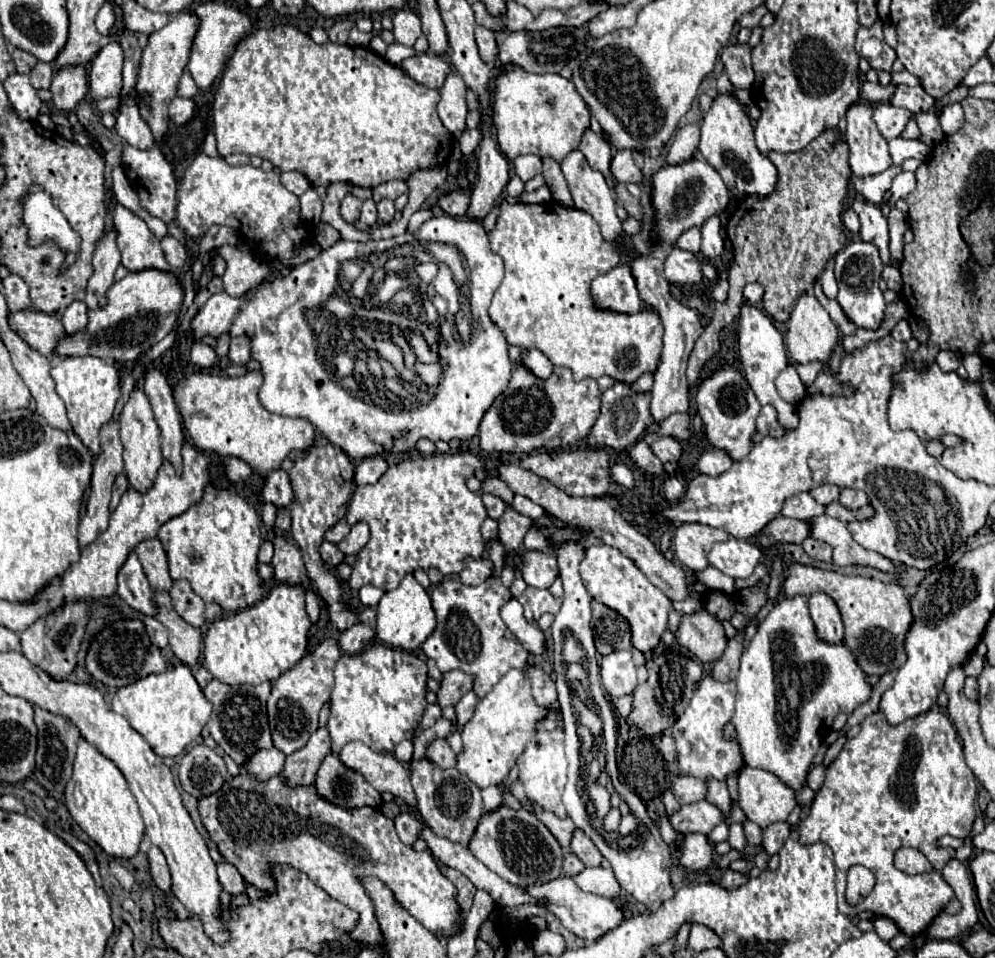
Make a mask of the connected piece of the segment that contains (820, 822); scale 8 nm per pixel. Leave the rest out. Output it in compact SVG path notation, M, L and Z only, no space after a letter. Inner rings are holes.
M940 711L922 713L918 717L906 719L896 727L888 725L882 713L872 713L862 721L860 727L862 727L860 733L854 739L846 741L844 749L826 769L826 781L810 805L810 815L800 823L800 843L822 841L828 843L830 849L834 851L838 909L844 915L854 917L862 911L874 911L876 915L894 919L902 933L918 935L954 897L952 887L942 879L942 867L954 857L954 849L940 849L938 839L942 835L952 835L960 839L970 835L972 823L976 819L974 807L974 801L978 797L976 777L964 761L964 751L952 721ZM900 847L916 847L920 853L928 857L928 861L932 863L932 871L914 877L898 871L894 867L894 853ZM856 863L868 867L874 873L876 885L874 891L862 903L848 905L844 895L846 871L850 865Z

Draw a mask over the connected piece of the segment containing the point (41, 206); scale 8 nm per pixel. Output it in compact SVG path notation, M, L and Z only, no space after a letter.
M32 183L22 199L22 223L28 229L28 243L38 247L54 241L64 253L62 269L68 269L80 251L80 235L70 227L62 211L52 203L50 193L42 185Z

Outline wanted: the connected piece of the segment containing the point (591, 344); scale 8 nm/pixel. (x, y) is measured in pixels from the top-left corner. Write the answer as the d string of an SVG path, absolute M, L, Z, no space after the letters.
M500 201L498 207L500 215L488 237L492 251L504 259L506 275L502 279L502 285L494 293L490 305L490 319L506 335L506 341L524 349L542 351L554 365L572 369L576 381L582 381L586 377L598 379L602 375L608 375L616 381L634 383L642 373L656 371L662 353L664 333L658 313L648 309L632 315L606 311L596 307L590 295L592 279L620 265L620 245L602 237L600 227L598 223L594 223L592 215L576 207L558 205L554 201L540 205L528 205L522 201Z

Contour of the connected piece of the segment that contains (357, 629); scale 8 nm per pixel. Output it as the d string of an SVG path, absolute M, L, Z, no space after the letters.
M356 623L354 627L346 629L340 639L338 639L338 645L340 649L346 653L346 655L356 655L358 651L364 651L370 641L374 639L374 629L370 629L368 625L364 623Z

